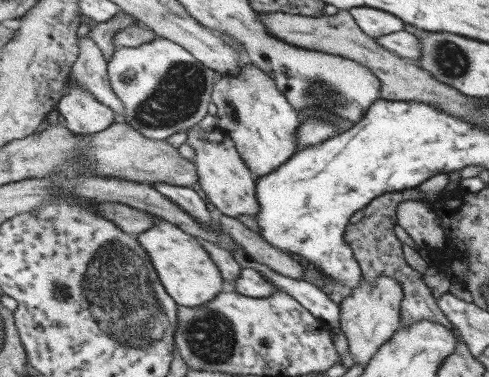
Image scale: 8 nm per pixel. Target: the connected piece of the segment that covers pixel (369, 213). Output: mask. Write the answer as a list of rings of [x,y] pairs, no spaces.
[[[405,189],[399,192],[387,192],[383,195],[374,197],[363,208],[362,218],[355,224],[350,225],[349,236],[344,237],[344,242],[353,250],[356,260],[360,264],[361,273],[367,282],[375,282],[378,275],[390,277],[401,286],[403,299],[401,299],[399,316],[401,315],[401,327],[407,327],[417,324],[421,320],[437,323],[447,330],[454,330],[453,325],[447,322],[441,311],[437,308],[436,301],[431,297],[429,289],[423,283],[422,275],[415,272],[403,258],[401,252],[401,242],[393,233],[393,224],[396,224],[396,205],[405,200],[421,200],[426,201],[421,191],[417,189]]]

